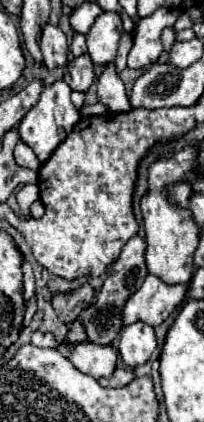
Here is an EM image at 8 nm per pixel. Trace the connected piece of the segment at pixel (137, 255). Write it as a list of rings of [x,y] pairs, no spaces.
[[[140,236],[130,238],[130,240],[124,244],[124,248],[122,248],[118,260],[112,264],[114,270],[112,270],[112,272],[108,274],[108,278],[104,280],[102,290],[96,294],[96,302],[90,304],[90,306],[82,312],[80,320],[82,320],[82,324],[86,326],[86,332],[88,332],[88,340],[90,340],[90,342],[112,344],[114,338],[118,336],[118,332],[120,332],[120,328],[122,328],[122,322],[120,322],[120,308],[122,308],[122,304],[126,302],[126,298],[128,298],[130,294],[134,294],[134,292],[142,286],[142,282],[144,282],[144,278],[146,278],[146,274],[148,274],[146,262],[144,262],[144,252],[146,252],[146,242],[144,242]]]

